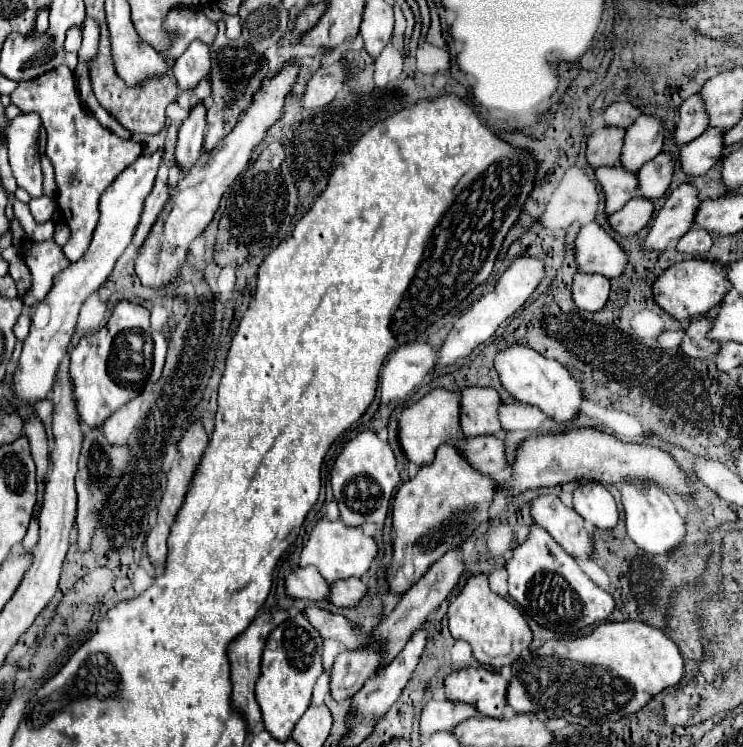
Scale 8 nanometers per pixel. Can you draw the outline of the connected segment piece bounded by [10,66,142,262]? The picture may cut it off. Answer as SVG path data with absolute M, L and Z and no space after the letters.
M58 66L50 72L44 72L38 76L38 80L32 78L20 82L10 98L12 104L20 108L20 112L36 112L42 118L42 124L48 134L46 156L50 158L56 170L62 220L70 228L70 240L62 250L70 262L76 262L86 252L92 232L96 228L100 194L116 180L116 176L126 166L130 166L140 156L142 148L134 140L116 138L116 134L100 126L100 122L96 122L96 118L92 118L84 110L76 90L74 74L66 66Z

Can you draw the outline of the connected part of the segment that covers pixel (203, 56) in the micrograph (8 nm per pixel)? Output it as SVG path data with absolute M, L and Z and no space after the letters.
M194 40L174 62L172 74L176 76L180 90L194 88L204 76L210 74L210 48L204 42Z

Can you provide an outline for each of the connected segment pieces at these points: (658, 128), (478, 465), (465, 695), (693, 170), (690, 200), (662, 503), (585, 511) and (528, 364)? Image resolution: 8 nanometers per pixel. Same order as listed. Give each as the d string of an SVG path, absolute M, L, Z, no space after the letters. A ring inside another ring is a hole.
M642 114L630 128L626 128L620 164L624 164L632 172L640 170L640 166L646 164L652 156L660 154L662 138L664 138L662 122L654 116Z
M478 436L478 438L464 438L458 440L456 446L466 454L468 462L486 476L496 476L502 472L508 462L504 454L504 440L496 436Z
M484 666L464 668L452 672L444 682L446 698L460 700L476 706L482 716L502 718L506 708L506 692L508 680L504 680L498 672L492 672Z
M708 128L700 138L680 148L680 170L686 176L706 174L718 160L724 150L722 136L718 128Z
M682 184L666 200L664 208L654 216L648 236L644 238L644 252L662 252L676 244L694 224L698 208L698 190L692 184Z
M624 482L618 486L618 490L622 494L628 536L638 548L642 548L648 554L666 554L680 546L680 540L684 540L686 536L686 522L676 512L674 502L668 494L642 482Z
M584 484L574 490L574 510L594 528L612 530L618 524L618 506L602 484Z
M510 346L494 358L494 366L500 374L504 388L518 402L538 406L554 422L570 422L578 416L580 404L584 400L584 388L556 360L546 360L536 350L526 346Z

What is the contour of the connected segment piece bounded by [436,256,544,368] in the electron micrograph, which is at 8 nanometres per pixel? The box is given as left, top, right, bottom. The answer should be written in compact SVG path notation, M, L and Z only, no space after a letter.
M520 256L518 260L514 260L512 266L500 276L500 282L496 284L496 288L490 294L484 294L478 302L474 302L470 306L470 310L466 314L462 314L454 322L452 330L448 332L448 336L444 338L444 342L442 342L440 350L438 350L438 358L436 358L438 368L446 368L446 366L454 364L456 360L470 356L472 350L478 344L484 344L498 330L498 326L508 316L512 316L528 300L528 296L536 290L536 286L542 280L542 276L544 276L544 266L542 266L542 260L540 258Z

